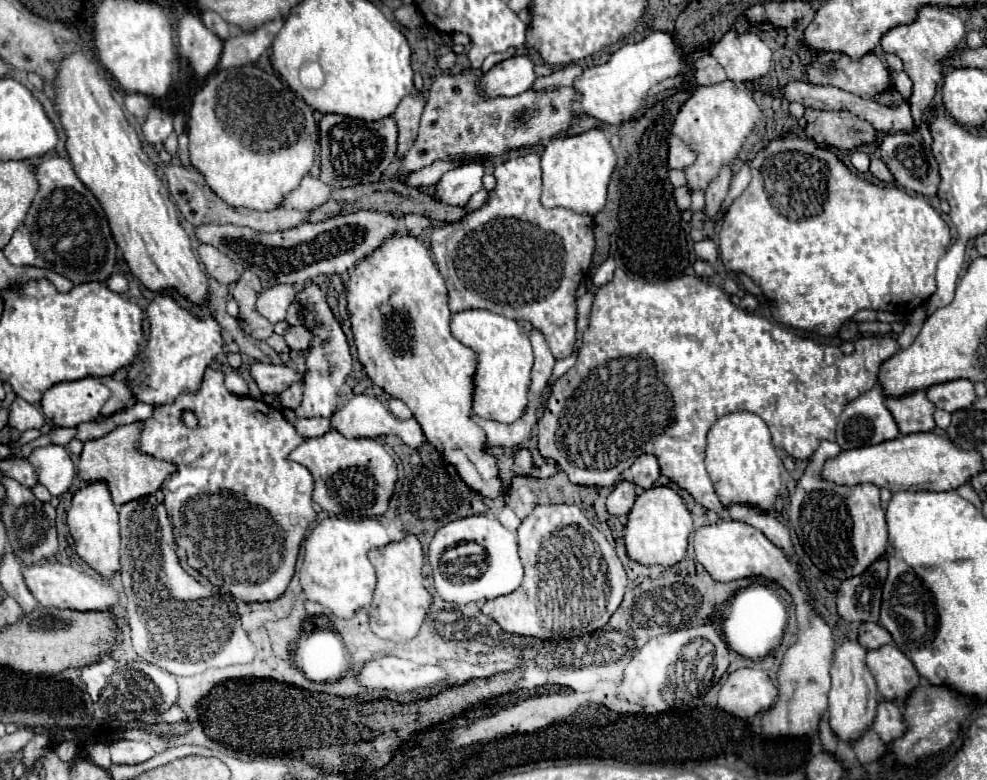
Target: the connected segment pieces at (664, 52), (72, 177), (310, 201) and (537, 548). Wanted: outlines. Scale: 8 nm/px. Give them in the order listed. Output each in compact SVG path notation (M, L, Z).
M651 32L645 40L641 40L637 44L621 46L617 52L611 54L609 62L587 68L573 84L581 92L581 96L573 104L573 108L575 108L575 112L585 112L605 124L619 126L633 118L635 110L639 108L641 98L647 94L647 90L653 84L667 80L667 78L675 78L677 74L687 70L687 66L693 60L697 60L699 56L705 56L705 54L709 54L709 50L695 52L689 56L689 60L683 60L671 34Z
M57 154L43 156L35 162L33 172L39 184L37 194L25 222L15 230L11 242L3 248L5 256L15 266L39 266L59 272L73 284L89 280L103 282L115 272L117 246L97 198L77 178L71 162Z
M307 174L305 180L301 180L297 192L285 200L283 208L297 208L297 210L313 210L321 204L325 204L335 190L335 184L327 184L317 176Z
M537 506L519 526L519 556L525 568L523 584L509 596L487 600L481 606L481 612L491 616L509 634L533 636L541 640L581 636L603 628L623 600L627 574L621 566L621 560L605 536L585 518L577 506Z

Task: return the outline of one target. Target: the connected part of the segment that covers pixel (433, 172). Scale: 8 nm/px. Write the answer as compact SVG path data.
M443 160L441 164L433 164L433 168L425 168L425 172L415 172L413 176L409 176L409 186L419 188L419 186L433 186L437 184L437 180L441 178L441 174L445 174L447 170L459 166L457 160Z

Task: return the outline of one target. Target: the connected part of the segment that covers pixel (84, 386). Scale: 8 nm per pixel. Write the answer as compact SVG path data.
M95 378L61 382L43 392L41 410L53 426L73 428L97 418L109 396L109 388Z

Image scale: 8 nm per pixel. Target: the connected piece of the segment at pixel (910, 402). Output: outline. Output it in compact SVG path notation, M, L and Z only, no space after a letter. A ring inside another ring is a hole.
M923 390L905 394L899 398L885 396L885 406L893 414L901 434L931 432L935 428L935 422L933 422L935 404L927 400Z

